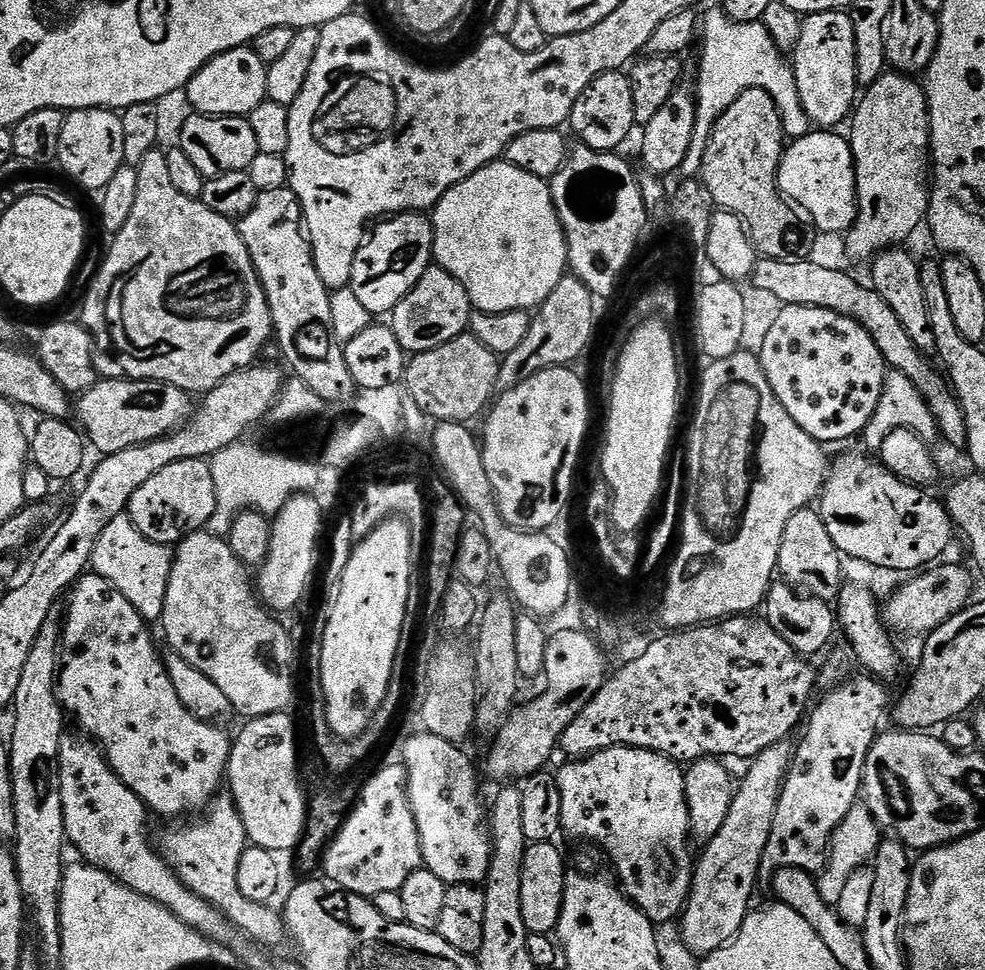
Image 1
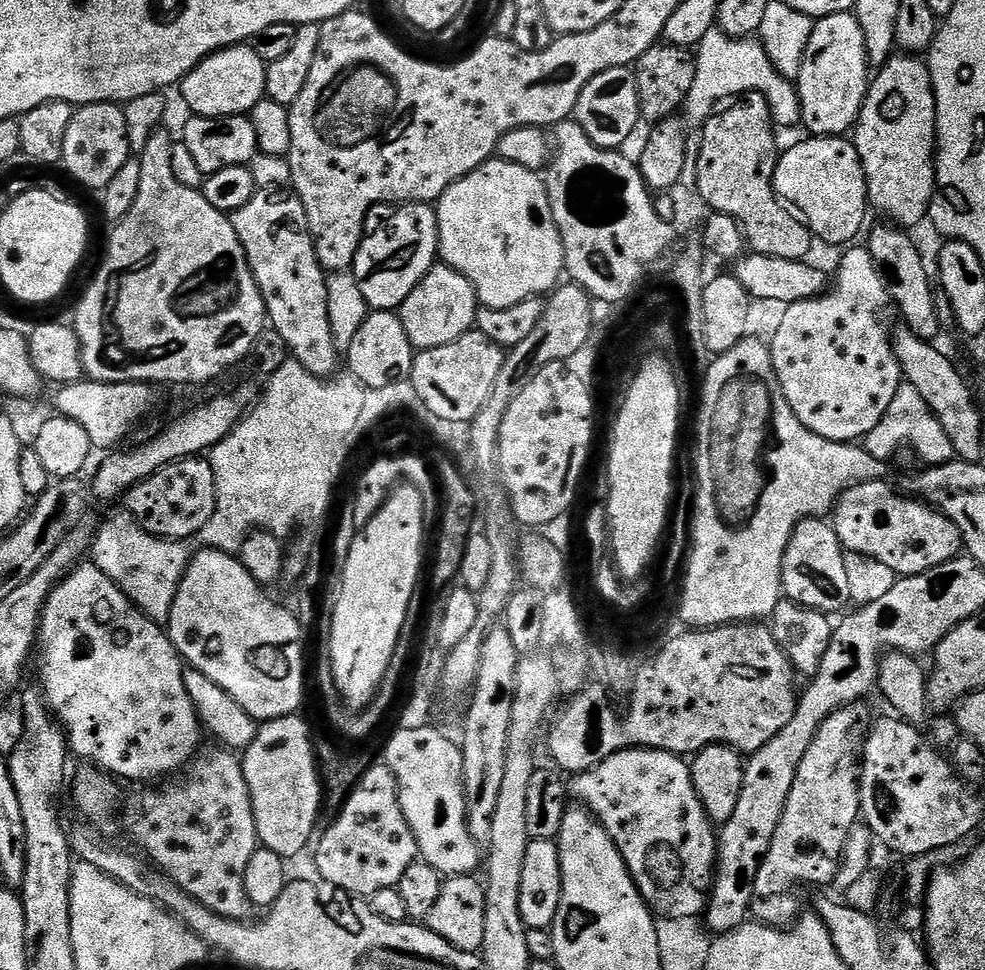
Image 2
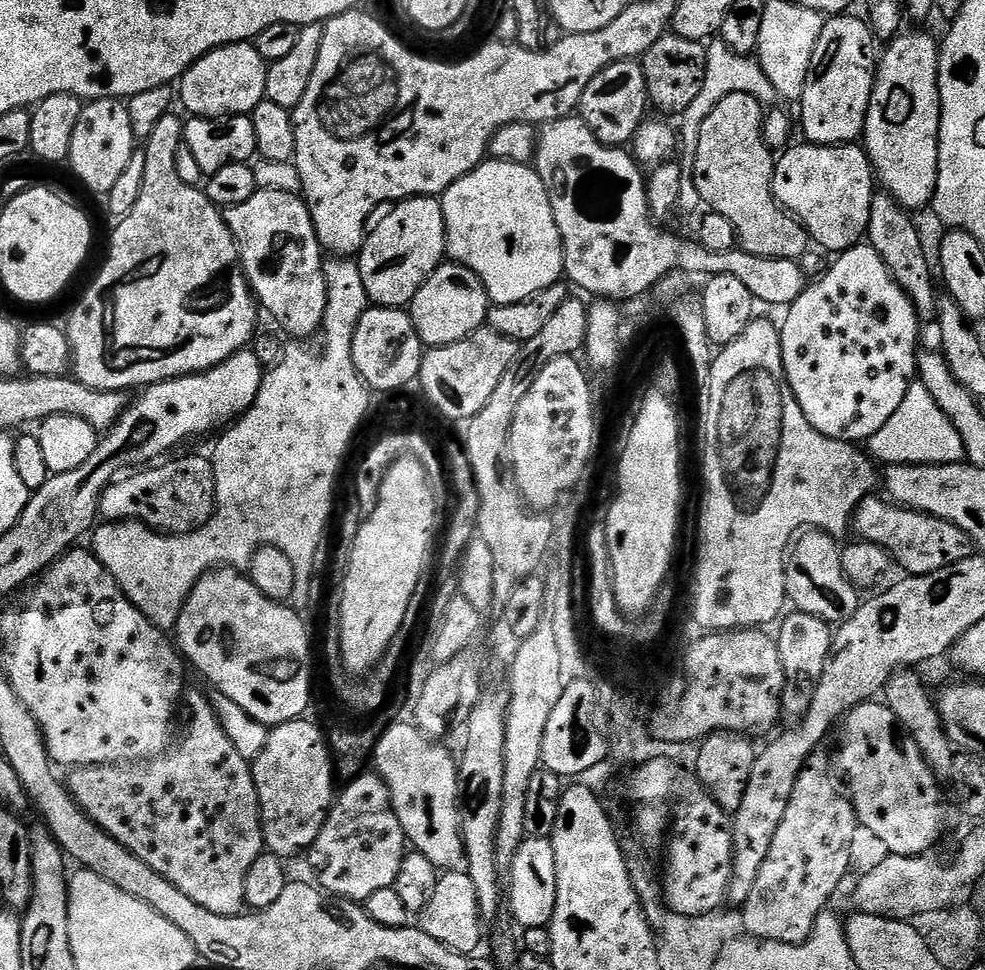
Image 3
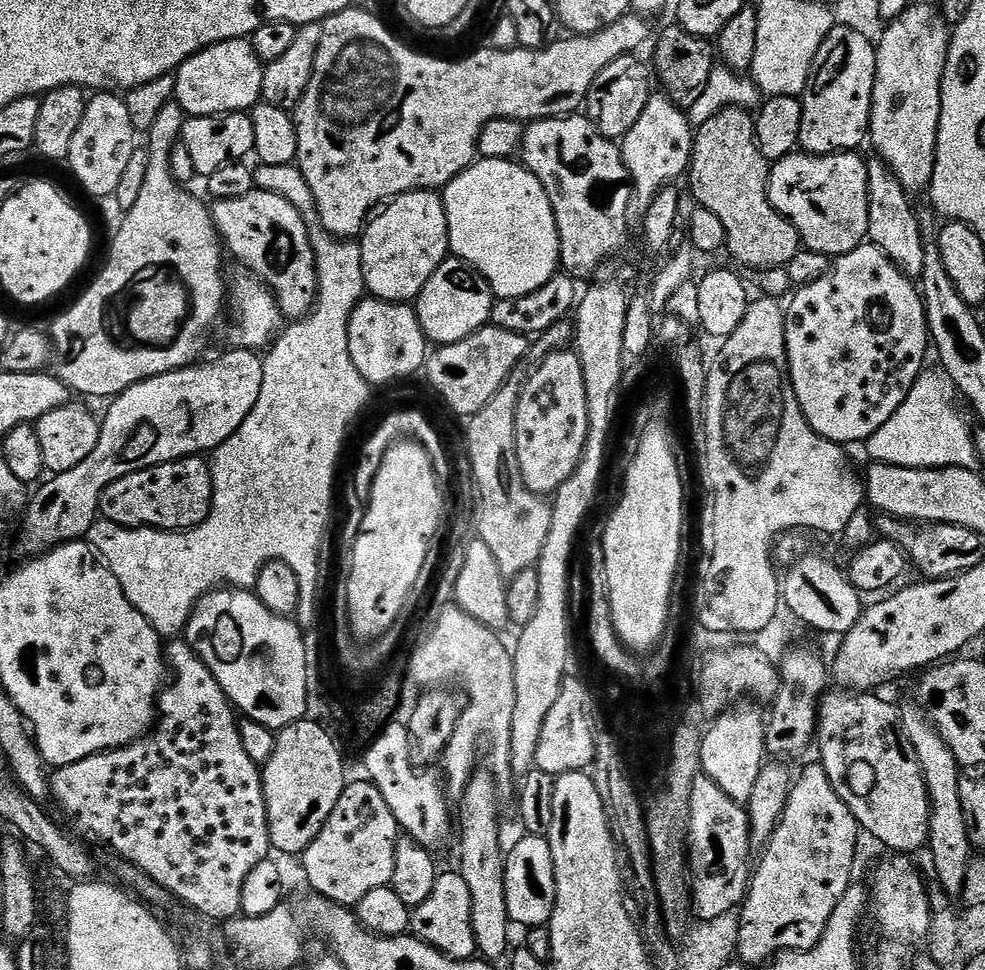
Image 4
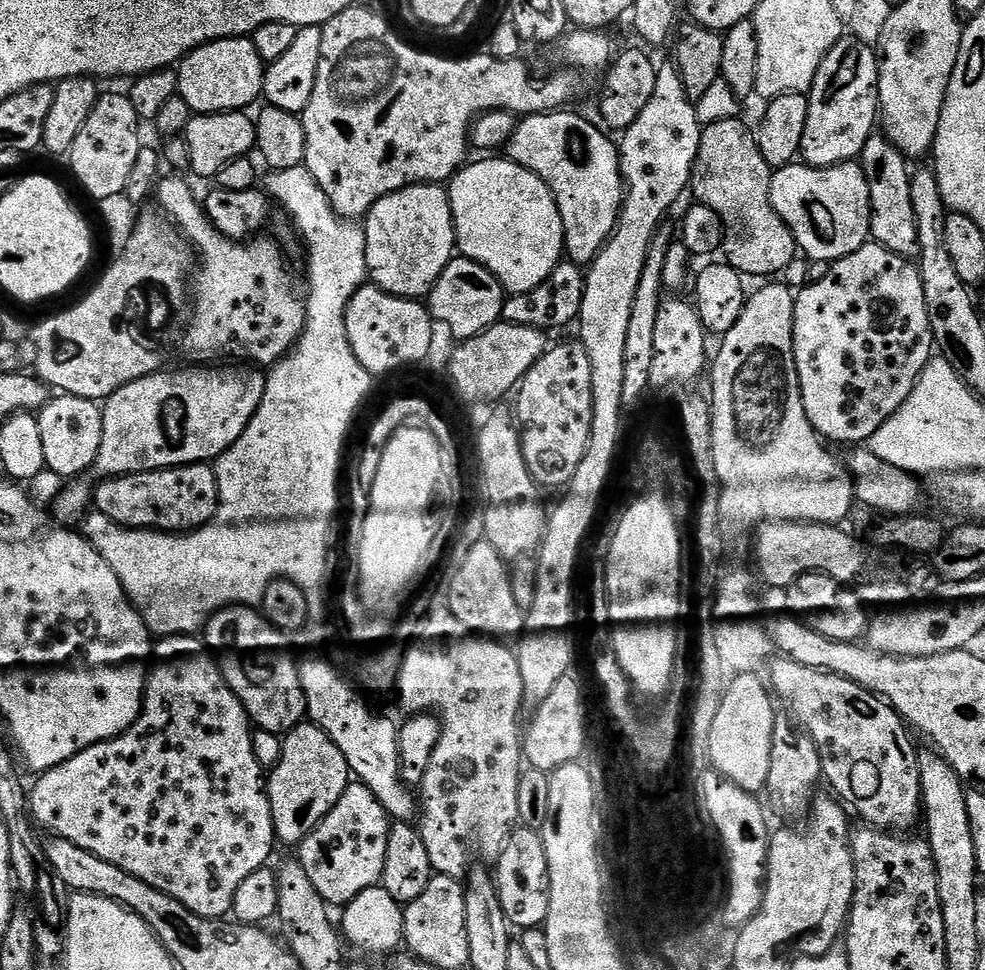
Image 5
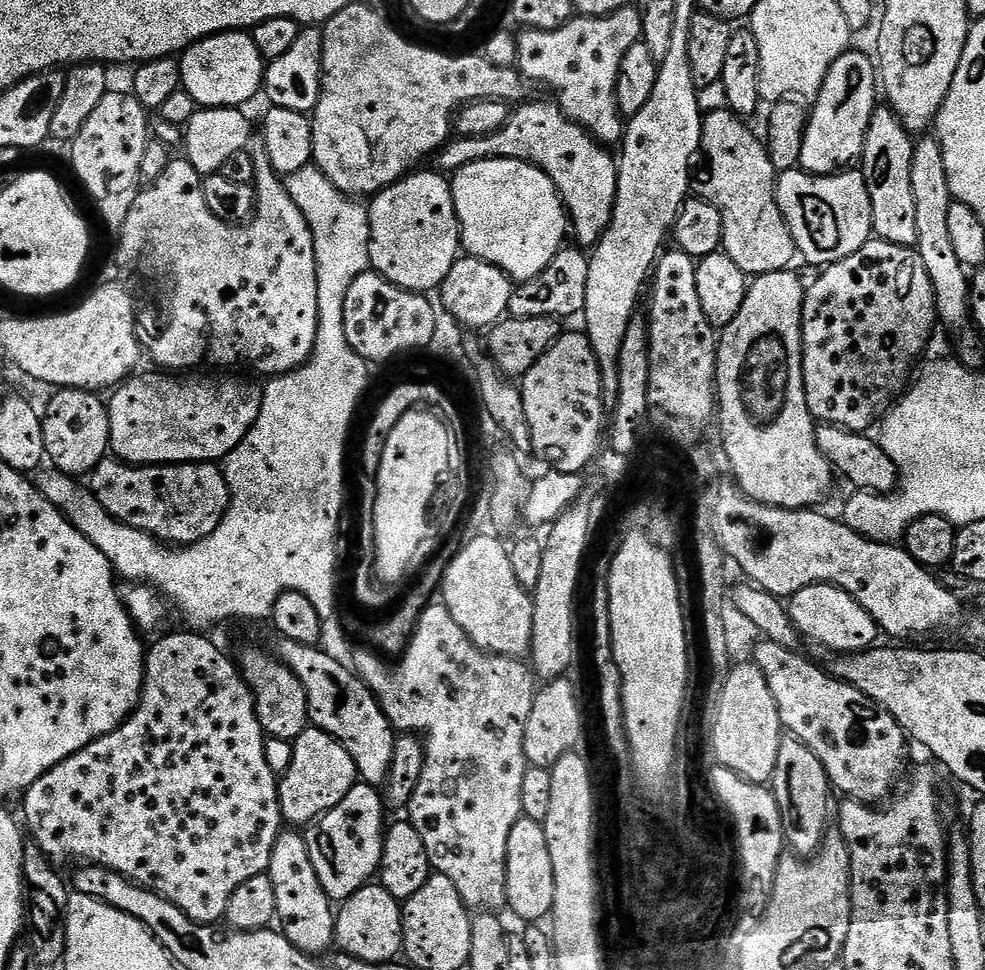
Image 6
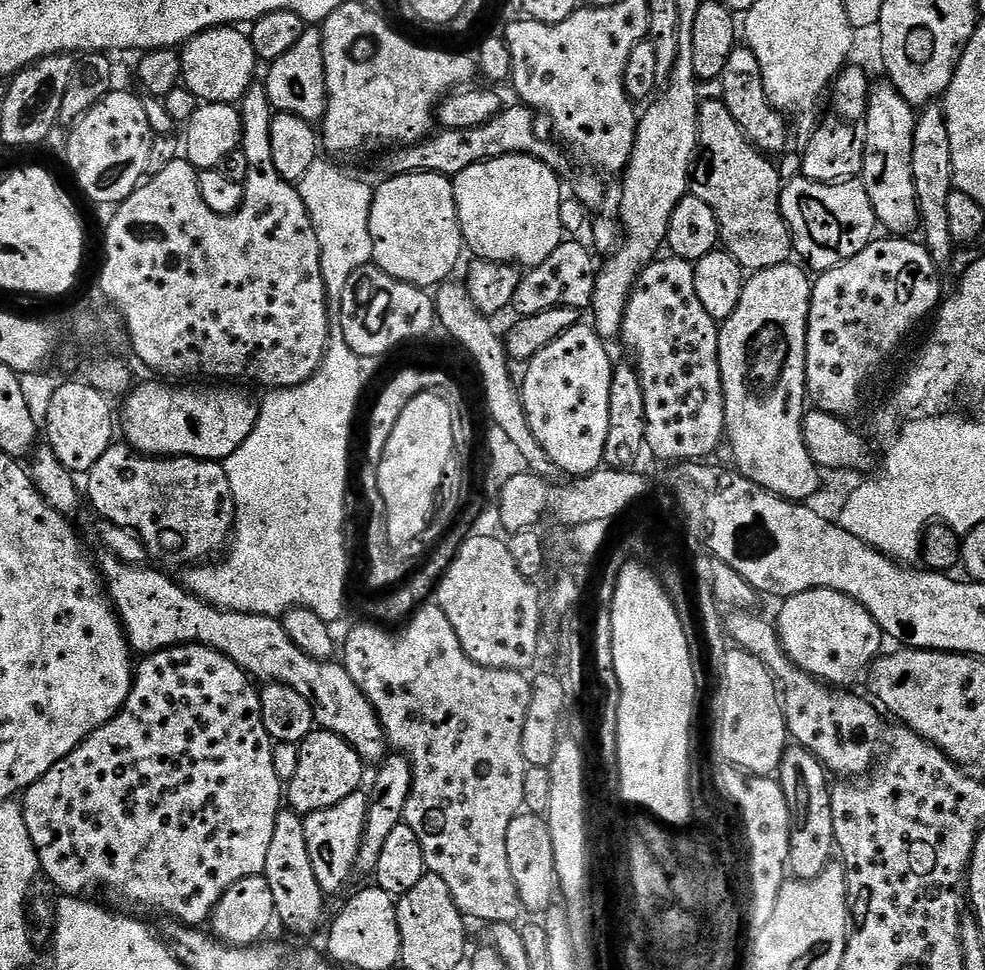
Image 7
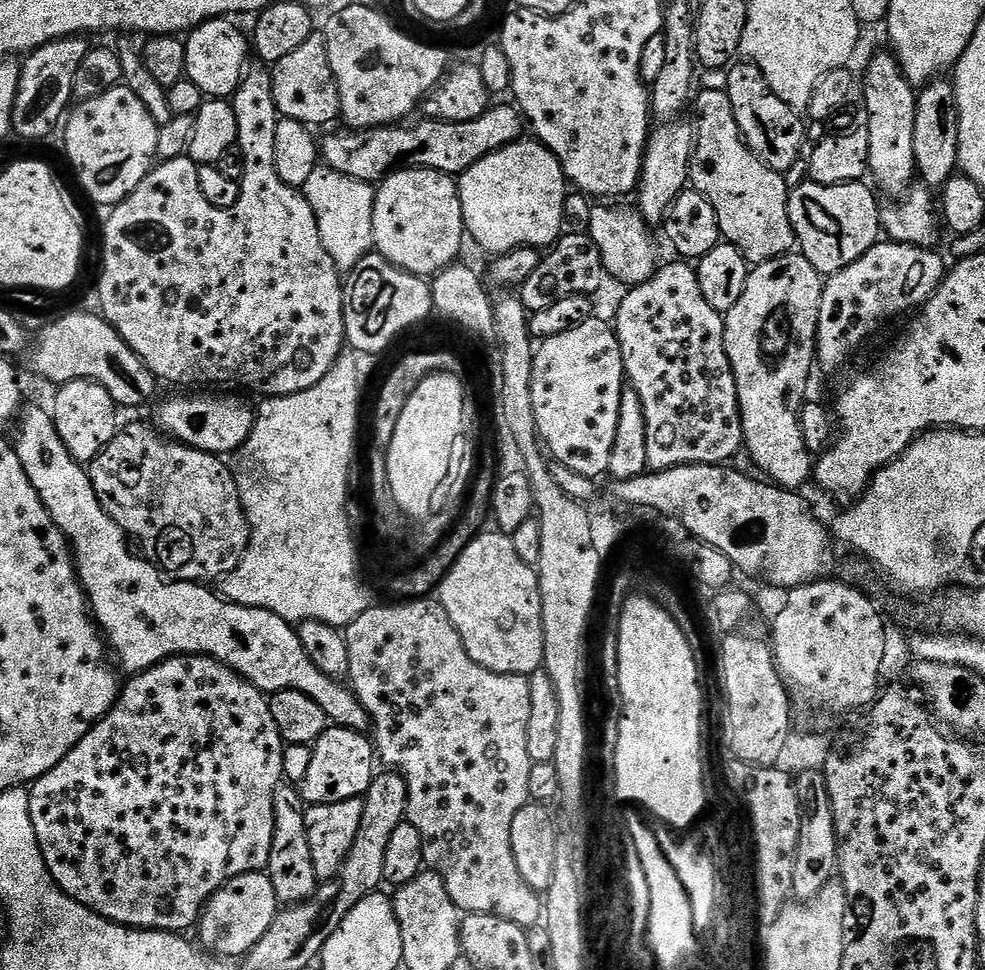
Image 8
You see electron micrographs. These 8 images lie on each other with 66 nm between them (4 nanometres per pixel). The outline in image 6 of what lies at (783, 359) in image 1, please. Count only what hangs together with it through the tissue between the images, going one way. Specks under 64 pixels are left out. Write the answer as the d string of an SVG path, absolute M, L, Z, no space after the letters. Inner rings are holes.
M875 238L867 240L859 250L850 254L850 258L842 258L838 262L827 265L824 272L813 284L807 285L804 293L804 309L802 310L802 362L804 363L804 389L806 402L812 419L820 424L833 424L845 428L847 432L867 433L872 423L879 421L896 404L898 398L904 396L909 387L908 375L916 364L916 359L924 352L928 339L932 336L932 327L937 327L936 303L934 302L934 286L930 286L930 274L926 274L926 266L915 248L903 248L885 240Z

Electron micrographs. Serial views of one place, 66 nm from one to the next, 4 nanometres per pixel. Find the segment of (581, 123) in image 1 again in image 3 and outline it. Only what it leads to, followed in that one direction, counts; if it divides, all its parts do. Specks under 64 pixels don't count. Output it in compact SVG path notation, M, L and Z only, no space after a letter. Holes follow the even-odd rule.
M636 60L614 62L602 69L582 90L578 115L590 126L593 134L604 144L624 146L636 135L649 111L648 91L644 78L644 65Z

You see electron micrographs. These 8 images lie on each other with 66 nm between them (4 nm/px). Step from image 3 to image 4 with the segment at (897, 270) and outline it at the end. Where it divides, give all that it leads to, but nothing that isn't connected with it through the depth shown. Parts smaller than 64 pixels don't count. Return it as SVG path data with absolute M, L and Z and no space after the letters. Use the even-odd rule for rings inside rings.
M872 158L867 161L868 165L868 234L867 239L870 243L876 247L880 248L888 257L892 259L892 263L896 265L897 268L900 269L901 272L904 273L905 276L910 276L913 278L918 278L922 274L922 262L924 261L924 245L926 243L926 237L923 236L920 231L922 231L922 225L920 223L920 217L918 215L917 209L912 209L912 204L910 201L909 193L904 191L904 187L900 182L898 182L898 178L892 173L888 165L884 163L883 160L879 158Z

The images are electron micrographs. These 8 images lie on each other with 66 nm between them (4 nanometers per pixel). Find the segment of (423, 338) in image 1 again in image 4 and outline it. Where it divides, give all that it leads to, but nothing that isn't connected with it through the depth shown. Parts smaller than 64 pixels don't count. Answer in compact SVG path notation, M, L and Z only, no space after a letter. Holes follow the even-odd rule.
M449 258L442 261L438 270L430 274L426 286L416 295L416 317L424 331L424 337L433 345L462 342L479 328L485 327L492 318L494 297L492 288L465 260Z

